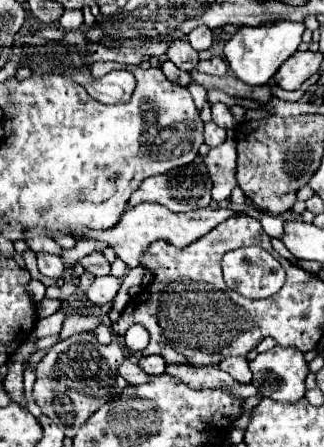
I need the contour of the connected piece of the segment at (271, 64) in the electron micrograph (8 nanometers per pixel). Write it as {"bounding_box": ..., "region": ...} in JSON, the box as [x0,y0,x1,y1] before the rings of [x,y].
{"bounding_box":[225,19,305,85],"region":[[[279,19],[273,23],[263,23],[259,27],[241,27],[231,41],[225,45],[225,59],[233,73],[247,85],[265,85],[275,71],[281,67],[283,61],[287,61],[299,47],[301,35],[305,31],[303,21],[289,21]]]}

